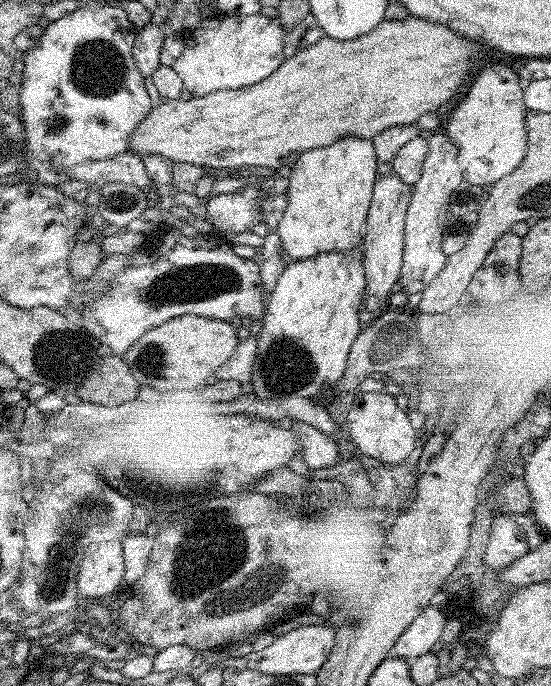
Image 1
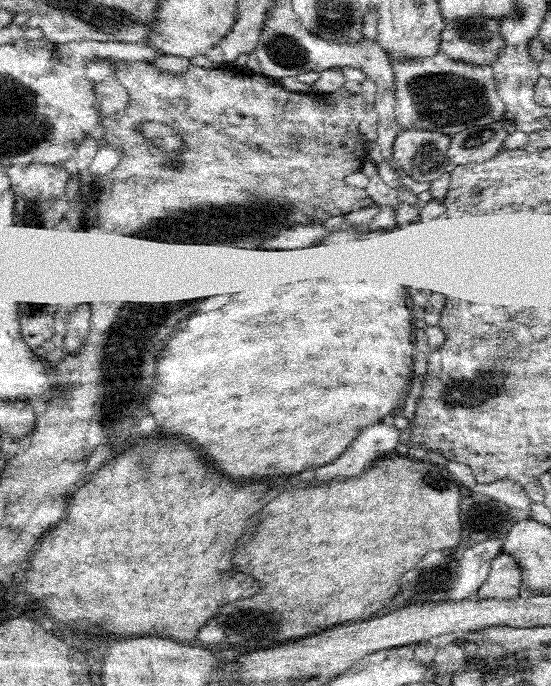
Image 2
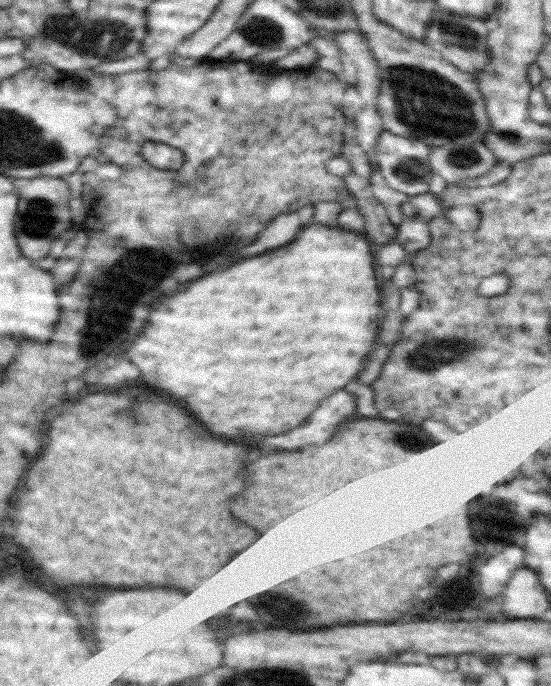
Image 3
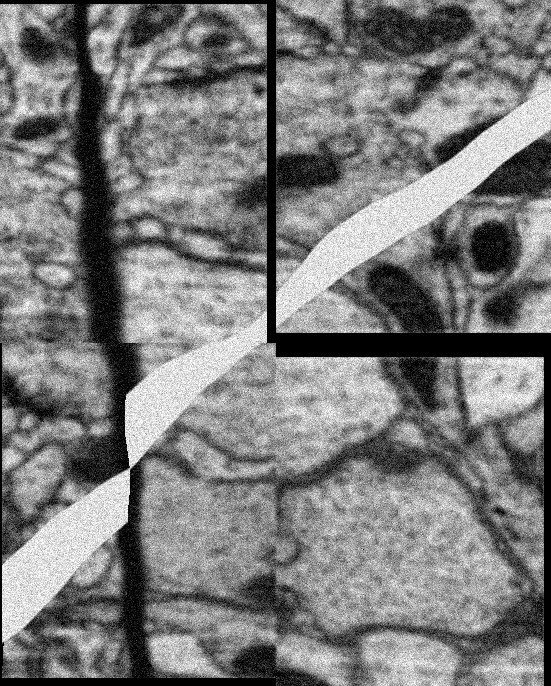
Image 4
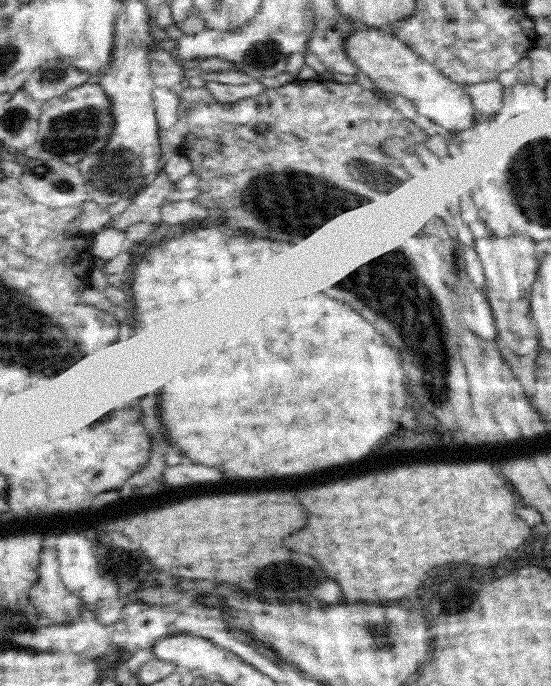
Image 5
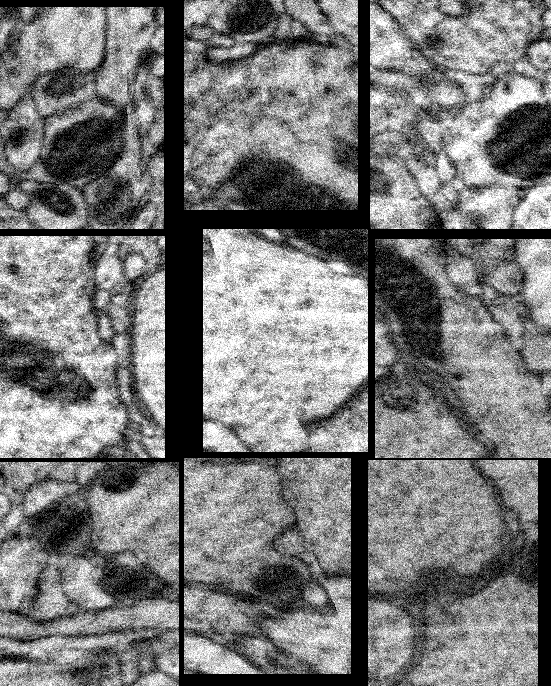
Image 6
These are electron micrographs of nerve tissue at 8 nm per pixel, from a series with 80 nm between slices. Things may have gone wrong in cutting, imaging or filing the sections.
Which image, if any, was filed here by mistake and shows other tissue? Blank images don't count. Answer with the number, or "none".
1

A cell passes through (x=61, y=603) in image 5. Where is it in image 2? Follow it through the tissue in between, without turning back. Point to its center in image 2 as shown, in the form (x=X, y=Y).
(x=502, y=584)

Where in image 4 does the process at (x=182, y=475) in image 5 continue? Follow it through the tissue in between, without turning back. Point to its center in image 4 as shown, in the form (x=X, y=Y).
(x=205, y=461)

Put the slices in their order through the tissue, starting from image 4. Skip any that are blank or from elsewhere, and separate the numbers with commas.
4, 3, 2, 6, 5

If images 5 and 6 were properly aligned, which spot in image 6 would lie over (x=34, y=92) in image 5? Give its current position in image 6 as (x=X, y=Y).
(x=36, y=109)

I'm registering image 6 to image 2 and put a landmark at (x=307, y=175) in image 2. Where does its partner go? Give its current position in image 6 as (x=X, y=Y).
(x=230, y=141)

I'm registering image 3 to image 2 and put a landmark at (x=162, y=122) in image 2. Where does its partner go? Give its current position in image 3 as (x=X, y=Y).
(x=149, y=134)

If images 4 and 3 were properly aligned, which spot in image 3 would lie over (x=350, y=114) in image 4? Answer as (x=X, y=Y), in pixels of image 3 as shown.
(x=156, y=124)

